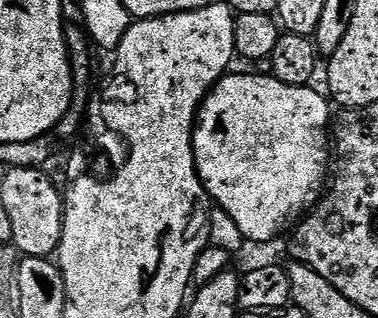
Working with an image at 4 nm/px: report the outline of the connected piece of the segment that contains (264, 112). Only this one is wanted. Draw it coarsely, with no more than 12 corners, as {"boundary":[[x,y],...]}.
{"boundary":[[227,72],[194,127],[211,198],[274,237],[327,184],[331,102]]}

